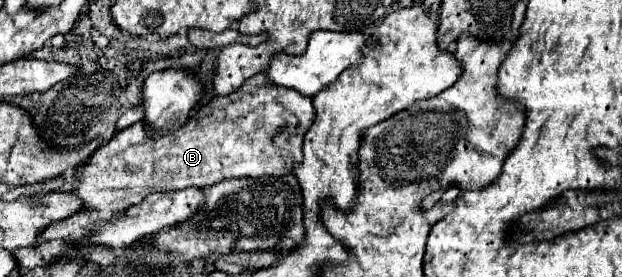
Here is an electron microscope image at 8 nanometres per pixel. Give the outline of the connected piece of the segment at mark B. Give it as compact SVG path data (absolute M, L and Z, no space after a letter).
M259 73L227 97L211 97L211 101L173 135L173 139L157 137L161 139L157 143L157 139L145 131L145 123L139 121L129 129L119 131L109 143L99 147L81 169L77 169L79 185L73 191L85 201L85 211L59 223L51 223L39 237L39 243L49 239L81 241L87 237L89 223L113 219L157 191L185 187L203 189L233 177L287 175L293 171L291 161L301 161L297 143L301 145L313 119L315 109L311 97L301 97L293 89L269 85L265 73Z

